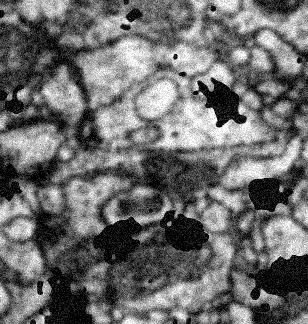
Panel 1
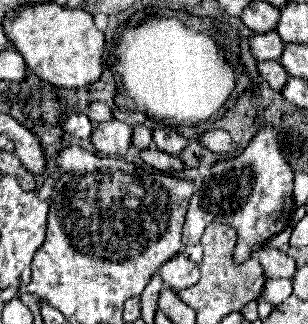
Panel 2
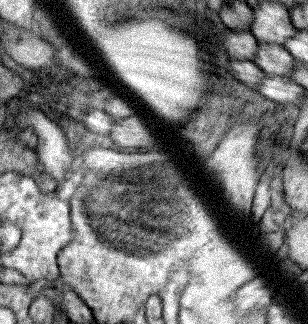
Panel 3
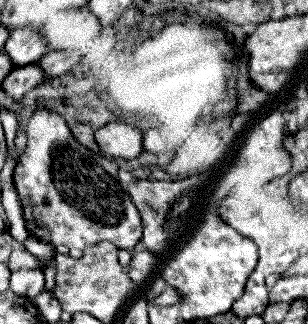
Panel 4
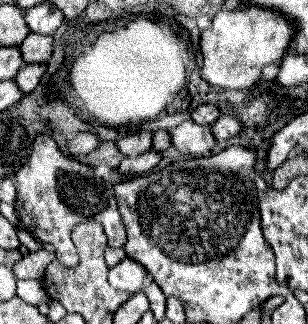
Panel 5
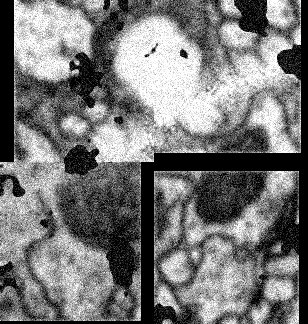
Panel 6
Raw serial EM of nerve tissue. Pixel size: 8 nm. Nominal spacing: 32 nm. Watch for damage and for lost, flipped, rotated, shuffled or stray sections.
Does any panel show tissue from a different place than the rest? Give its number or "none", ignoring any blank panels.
1

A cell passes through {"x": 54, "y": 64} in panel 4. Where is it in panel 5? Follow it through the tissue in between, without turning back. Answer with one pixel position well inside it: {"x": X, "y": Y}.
{"x": 30, "y": 75}

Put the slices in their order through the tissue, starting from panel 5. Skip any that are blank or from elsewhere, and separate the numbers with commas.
5, 2, 3, 6, 4

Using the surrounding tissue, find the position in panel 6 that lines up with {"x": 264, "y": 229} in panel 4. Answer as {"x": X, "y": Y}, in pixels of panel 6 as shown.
{"x": 20, "y": 236}

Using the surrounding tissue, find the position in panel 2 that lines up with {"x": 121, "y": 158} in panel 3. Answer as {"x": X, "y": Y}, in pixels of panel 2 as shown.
{"x": 96, "y": 161}

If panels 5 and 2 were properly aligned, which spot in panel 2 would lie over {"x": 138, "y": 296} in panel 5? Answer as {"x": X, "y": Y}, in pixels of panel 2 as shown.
{"x": 169, "y": 296}

